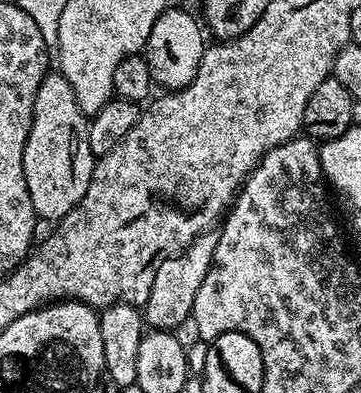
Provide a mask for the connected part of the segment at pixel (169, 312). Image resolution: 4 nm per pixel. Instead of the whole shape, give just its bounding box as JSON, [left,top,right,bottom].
[141,229,218,332]

